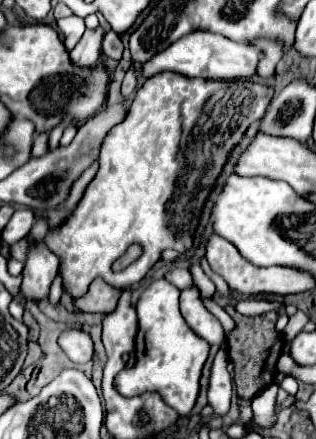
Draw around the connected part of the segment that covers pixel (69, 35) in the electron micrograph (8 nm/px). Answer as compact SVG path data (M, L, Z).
M70 16L70 18L62 18L58 20L58 30L64 38L64 46L68 48L68 52L78 44L80 36L84 34L86 26L84 26L84 20L78 18L78 16Z

